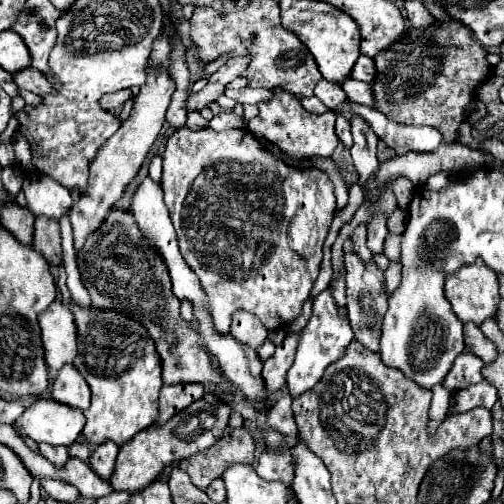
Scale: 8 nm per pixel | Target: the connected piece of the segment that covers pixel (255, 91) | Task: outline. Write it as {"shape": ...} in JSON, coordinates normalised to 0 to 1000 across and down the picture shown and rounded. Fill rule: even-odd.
{"shape":[[[478,175],[478,179],[446,179],[450,194],[470,198],[474,206],[514,206],[518,198],[534,198],[542,187],[524,175]]]}

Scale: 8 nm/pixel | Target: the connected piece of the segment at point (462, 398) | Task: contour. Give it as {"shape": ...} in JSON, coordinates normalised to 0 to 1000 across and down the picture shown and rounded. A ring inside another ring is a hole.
{"shape":[[[958,754],[942,766],[927,766],[927,774],[915,774],[903,794],[911,794],[911,798],[903,798],[903,821],[927,817],[942,806],[958,806],[958,810],[974,813],[978,802],[986,798],[986,774],[982,774],[982,766],[974,766],[974,758]]]}

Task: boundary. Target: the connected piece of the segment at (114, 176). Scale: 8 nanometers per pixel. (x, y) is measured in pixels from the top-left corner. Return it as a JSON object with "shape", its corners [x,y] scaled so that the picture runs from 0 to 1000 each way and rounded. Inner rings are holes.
{"shape":[[[327,36],[327,60],[323,71],[308,83],[304,91],[304,107],[300,107],[300,139],[292,147],[292,167],[280,175],[276,190],[268,194],[268,210],[260,218],[260,230],[240,246],[240,254],[212,278],[212,290],[204,290],[196,298],[196,306],[188,310],[188,317],[181,321],[181,345],[177,345],[177,369],[173,377],[165,377],[157,401],[149,401],[141,409],[141,444],[145,444],[145,468],[149,468],[149,496],[165,492],[169,472],[192,456],[200,448],[200,440],[208,437],[216,413],[240,393],[248,369],[272,349],[288,310],[296,306],[308,274],[319,262],[319,250],[327,242],[327,222],[335,210],[335,198],[347,183],[347,167],[335,159],[335,143],[331,143],[331,111],[335,111],[335,52],[331,52],[331,36]],[[308,135],[323,135],[315,147],[308,147]]]}

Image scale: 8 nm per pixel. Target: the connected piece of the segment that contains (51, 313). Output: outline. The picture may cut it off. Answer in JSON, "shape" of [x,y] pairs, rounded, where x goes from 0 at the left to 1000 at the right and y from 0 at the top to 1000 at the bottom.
{"shape":[[[125,595],[101,599],[101,607],[77,623],[77,647],[93,726],[101,734],[117,734],[125,722],[141,722],[157,698],[153,647],[141,611]]]}

